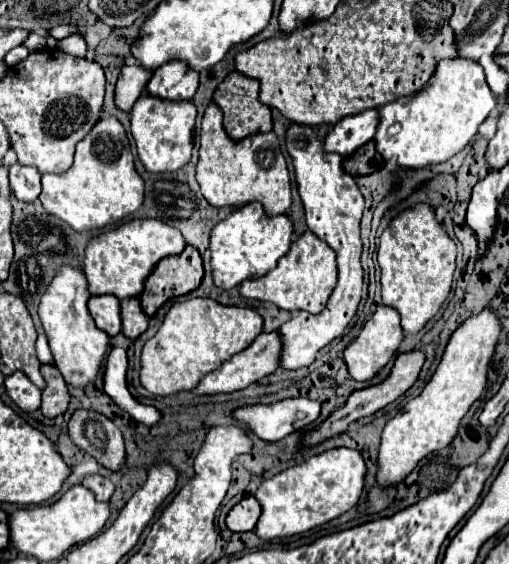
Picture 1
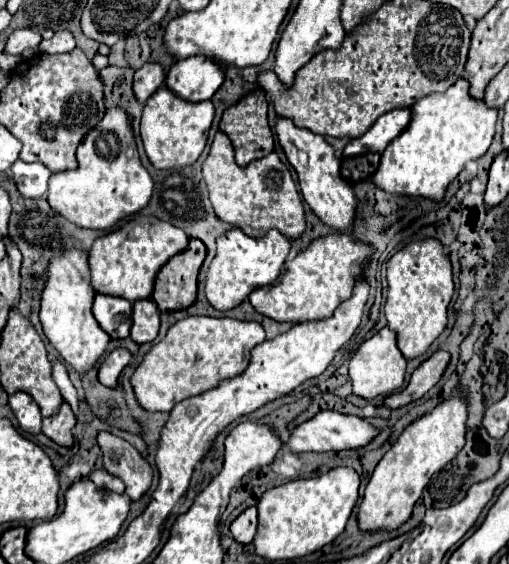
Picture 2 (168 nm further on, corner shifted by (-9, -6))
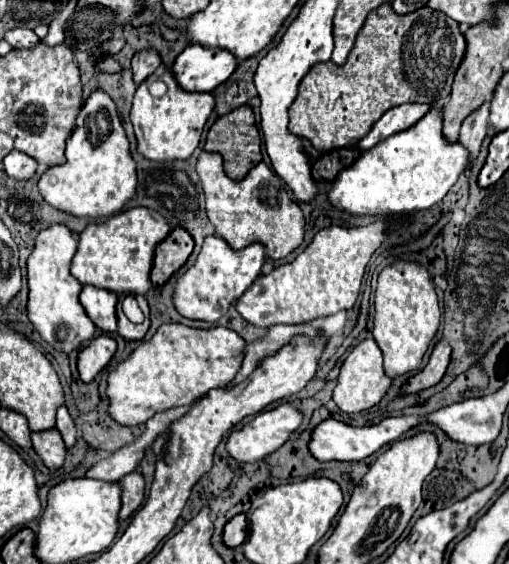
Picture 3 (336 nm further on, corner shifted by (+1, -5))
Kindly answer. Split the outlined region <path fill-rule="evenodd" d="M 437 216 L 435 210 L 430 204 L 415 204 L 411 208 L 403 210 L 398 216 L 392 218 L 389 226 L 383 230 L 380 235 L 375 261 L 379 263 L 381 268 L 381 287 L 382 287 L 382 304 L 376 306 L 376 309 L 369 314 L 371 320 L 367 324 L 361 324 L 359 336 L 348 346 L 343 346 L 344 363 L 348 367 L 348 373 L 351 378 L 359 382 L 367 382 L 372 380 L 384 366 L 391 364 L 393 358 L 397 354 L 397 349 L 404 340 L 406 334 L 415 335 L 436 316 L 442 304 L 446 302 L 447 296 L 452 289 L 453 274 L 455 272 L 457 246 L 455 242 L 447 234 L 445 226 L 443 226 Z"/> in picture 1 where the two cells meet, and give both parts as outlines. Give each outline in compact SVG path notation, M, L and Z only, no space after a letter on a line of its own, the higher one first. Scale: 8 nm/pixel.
M421 202L421 204L415 204L392 218L389 226L380 235L377 244L375 261L379 263L378 266L381 268L382 304L391 306L399 312L401 327L407 335L419 333L436 316L452 289L458 251L455 242L449 237L443 225L437 220L435 210L431 208L430 204Z
M379 304L376 309L369 314L371 320L367 324L361 324L359 336L348 346L343 346L344 363L348 367L351 378L359 382L372 380L384 366L391 364L397 354L397 349L404 340L406 332L401 327L401 315L391 306Z

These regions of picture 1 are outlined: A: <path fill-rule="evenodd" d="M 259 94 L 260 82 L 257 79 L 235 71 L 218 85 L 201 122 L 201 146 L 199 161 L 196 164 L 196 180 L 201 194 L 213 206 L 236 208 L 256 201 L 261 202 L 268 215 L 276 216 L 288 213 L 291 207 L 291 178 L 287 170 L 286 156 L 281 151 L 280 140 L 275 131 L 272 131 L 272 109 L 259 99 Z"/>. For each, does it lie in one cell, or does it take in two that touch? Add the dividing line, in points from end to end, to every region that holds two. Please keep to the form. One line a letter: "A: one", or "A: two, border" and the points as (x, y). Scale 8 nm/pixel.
A: two, border (212, 101), (222, 112), (224, 130), (233, 139), (240, 139), (251, 133), (271, 131)

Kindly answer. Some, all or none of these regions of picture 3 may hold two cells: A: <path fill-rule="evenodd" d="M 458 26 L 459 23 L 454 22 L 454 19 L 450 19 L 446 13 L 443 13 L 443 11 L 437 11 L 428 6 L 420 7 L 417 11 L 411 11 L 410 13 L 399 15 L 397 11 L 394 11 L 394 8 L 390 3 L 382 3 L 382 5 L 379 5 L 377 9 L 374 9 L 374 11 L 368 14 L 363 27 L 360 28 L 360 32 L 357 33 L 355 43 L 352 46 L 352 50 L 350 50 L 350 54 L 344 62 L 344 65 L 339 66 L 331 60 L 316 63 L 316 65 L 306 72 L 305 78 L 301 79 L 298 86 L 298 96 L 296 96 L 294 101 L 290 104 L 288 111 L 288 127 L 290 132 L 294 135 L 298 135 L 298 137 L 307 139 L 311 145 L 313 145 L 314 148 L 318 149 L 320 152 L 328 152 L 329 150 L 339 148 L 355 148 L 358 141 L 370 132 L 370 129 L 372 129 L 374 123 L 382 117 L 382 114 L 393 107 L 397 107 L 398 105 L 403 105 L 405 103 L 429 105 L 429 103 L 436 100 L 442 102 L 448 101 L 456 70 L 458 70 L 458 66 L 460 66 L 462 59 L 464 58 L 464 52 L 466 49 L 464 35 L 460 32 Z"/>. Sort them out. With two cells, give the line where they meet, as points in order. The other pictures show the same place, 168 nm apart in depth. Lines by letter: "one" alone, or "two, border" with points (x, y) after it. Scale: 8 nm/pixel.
A: one

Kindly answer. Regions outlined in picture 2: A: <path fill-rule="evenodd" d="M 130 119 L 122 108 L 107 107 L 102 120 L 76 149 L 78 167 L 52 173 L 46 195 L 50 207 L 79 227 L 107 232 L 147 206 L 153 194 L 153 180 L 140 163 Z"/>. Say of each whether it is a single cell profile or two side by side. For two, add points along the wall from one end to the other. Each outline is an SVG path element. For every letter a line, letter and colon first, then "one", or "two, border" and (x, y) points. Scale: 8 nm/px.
A: one

